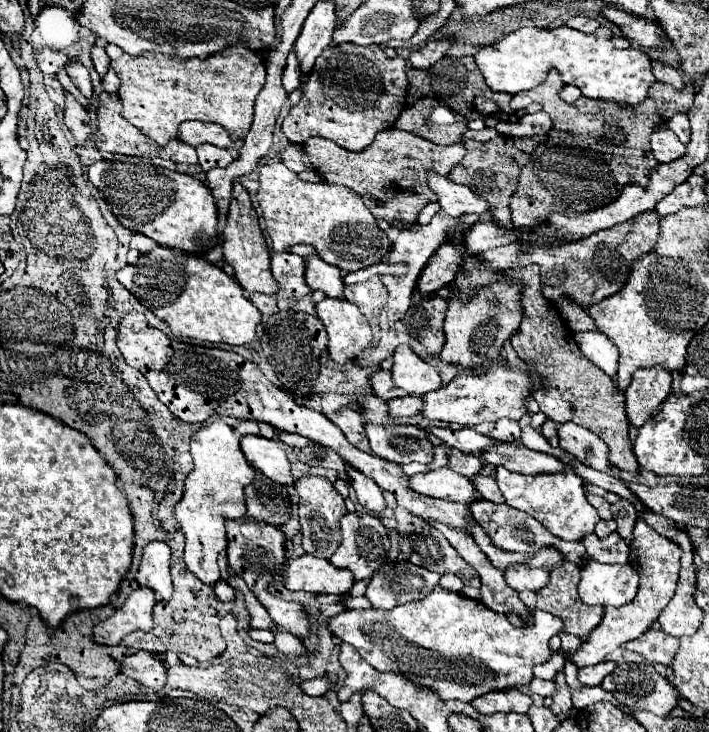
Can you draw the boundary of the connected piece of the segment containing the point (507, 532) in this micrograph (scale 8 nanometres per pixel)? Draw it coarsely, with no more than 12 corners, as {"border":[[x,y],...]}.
{"border":[[471,503],[503,551],[533,553],[555,543],[537,519],[505,503]]}

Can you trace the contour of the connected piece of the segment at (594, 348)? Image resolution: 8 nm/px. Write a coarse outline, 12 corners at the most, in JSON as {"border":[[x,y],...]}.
{"border":[[599,331],[575,333],[581,353],[617,385],[617,347]]}

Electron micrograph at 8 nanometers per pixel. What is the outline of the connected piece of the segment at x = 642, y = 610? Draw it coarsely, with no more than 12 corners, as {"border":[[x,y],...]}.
{"border":[[643,519],[629,565],[643,583],[569,659],[597,665],[641,637],[671,601],[681,549]]}

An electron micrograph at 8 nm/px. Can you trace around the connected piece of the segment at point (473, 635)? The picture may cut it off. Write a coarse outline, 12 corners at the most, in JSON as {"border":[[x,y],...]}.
{"border":[[435,587],[329,619],[381,673],[441,699],[525,687],[561,619],[513,627]]}

